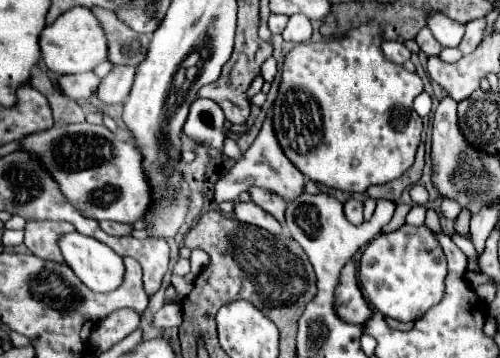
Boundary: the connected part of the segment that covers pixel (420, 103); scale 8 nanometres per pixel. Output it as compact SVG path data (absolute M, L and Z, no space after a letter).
M426 91L420 93L420 95L414 99L414 109L416 109L416 113L418 113L420 117L426 117L426 115L430 113L432 101L430 101L430 95L428 95Z

